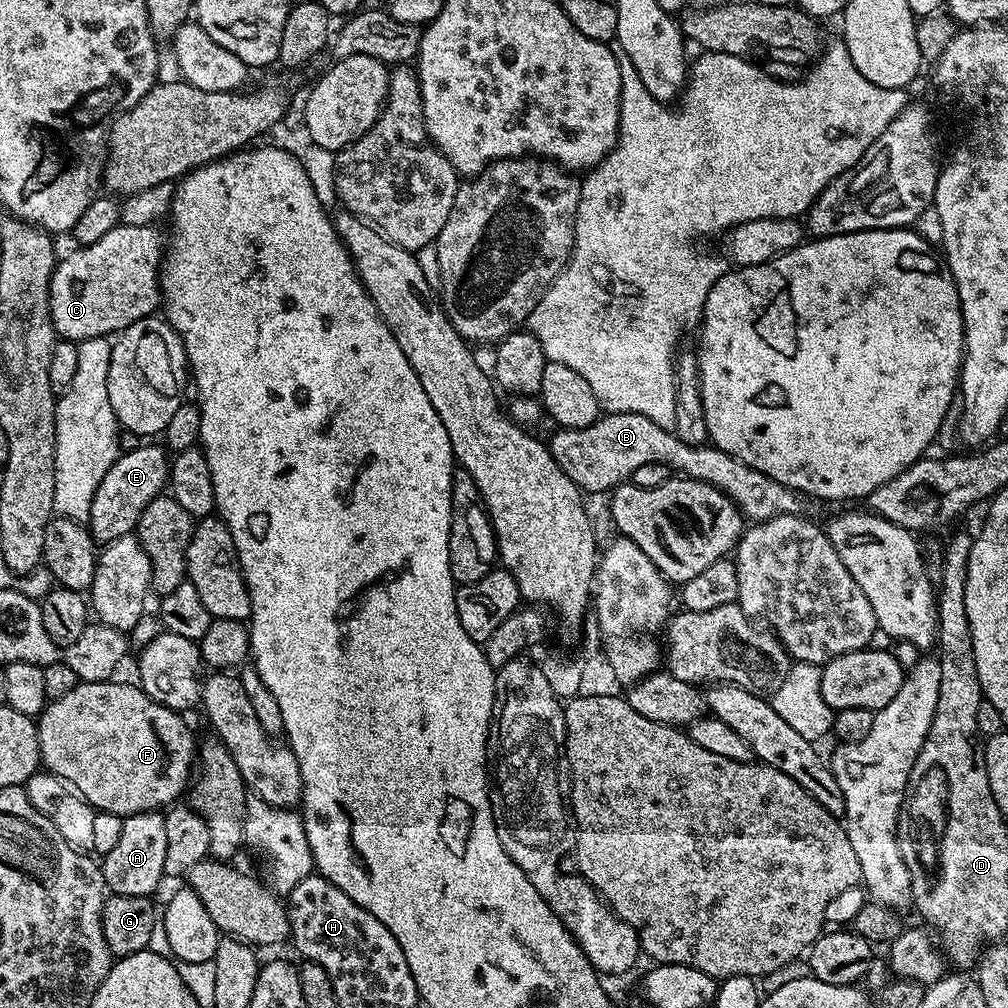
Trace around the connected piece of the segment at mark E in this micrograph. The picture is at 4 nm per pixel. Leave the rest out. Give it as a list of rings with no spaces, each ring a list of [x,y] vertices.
[[[144,442],[137,448],[121,451],[114,466],[106,470],[106,478],[98,482],[98,490],[94,490],[94,502],[90,502],[90,514],[86,521],[86,527],[94,541],[107,542],[129,535],[140,521],[140,515],[146,510],[146,506],[150,506],[154,497],[165,491],[170,456],[157,444]]]

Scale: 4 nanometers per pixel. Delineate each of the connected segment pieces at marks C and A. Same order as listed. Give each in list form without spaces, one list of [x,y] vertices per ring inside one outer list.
[[[123,222],[116,225],[110,234],[105,234],[98,242],[77,247],[68,257],[57,259],[48,286],[48,306],[52,329],[57,337],[79,342],[95,336],[119,334],[134,322],[145,320],[161,307],[160,266],[165,259],[166,244],[156,233],[153,225],[130,226]]]
[[[153,810],[123,817],[121,833],[114,850],[102,856],[104,887],[113,896],[151,897],[165,879],[166,822],[164,812]]]

